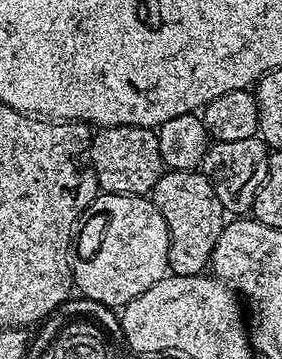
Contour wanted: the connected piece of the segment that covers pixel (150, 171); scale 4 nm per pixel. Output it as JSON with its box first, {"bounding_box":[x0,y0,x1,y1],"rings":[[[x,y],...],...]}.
{"bounding_box":[90,125,164,197],"rings":[[[117,125],[107,129],[99,128],[90,138],[90,166],[94,168],[98,188],[102,193],[119,193],[125,197],[153,194],[156,183],[164,172],[157,132],[154,129],[132,127],[131,125]]]}

